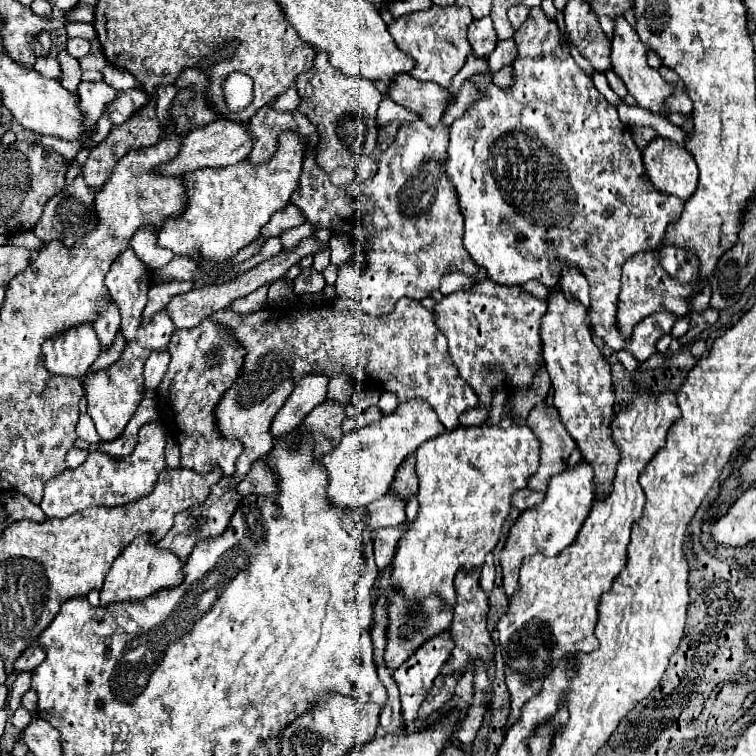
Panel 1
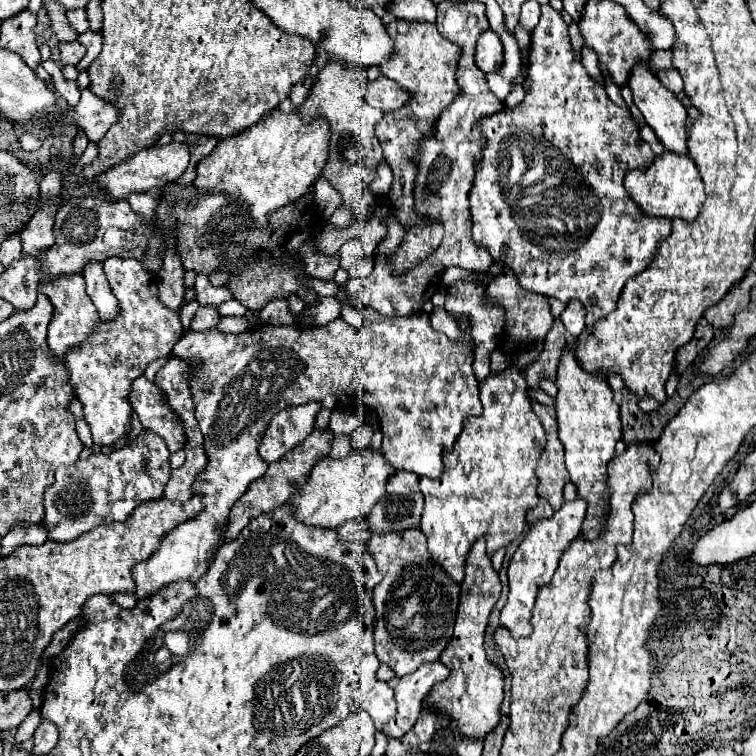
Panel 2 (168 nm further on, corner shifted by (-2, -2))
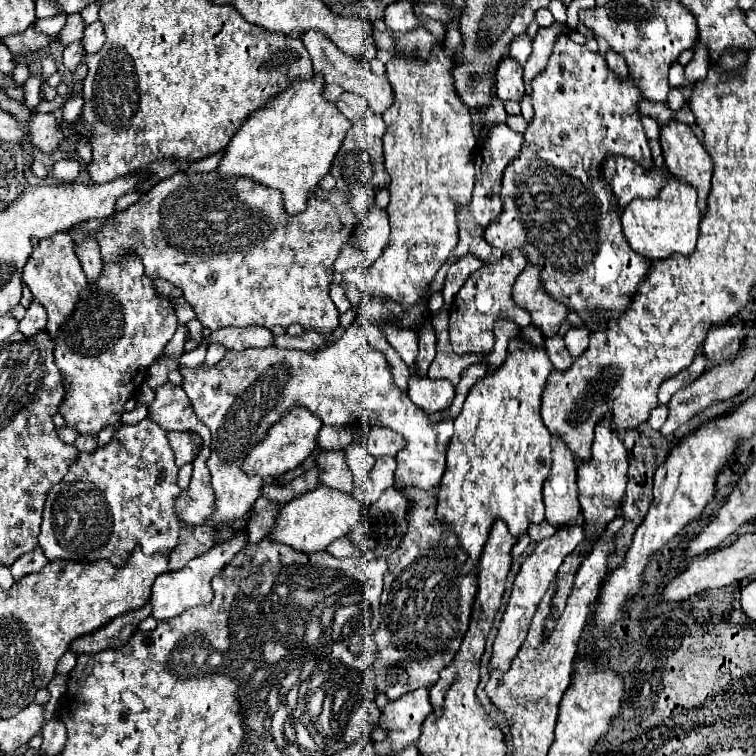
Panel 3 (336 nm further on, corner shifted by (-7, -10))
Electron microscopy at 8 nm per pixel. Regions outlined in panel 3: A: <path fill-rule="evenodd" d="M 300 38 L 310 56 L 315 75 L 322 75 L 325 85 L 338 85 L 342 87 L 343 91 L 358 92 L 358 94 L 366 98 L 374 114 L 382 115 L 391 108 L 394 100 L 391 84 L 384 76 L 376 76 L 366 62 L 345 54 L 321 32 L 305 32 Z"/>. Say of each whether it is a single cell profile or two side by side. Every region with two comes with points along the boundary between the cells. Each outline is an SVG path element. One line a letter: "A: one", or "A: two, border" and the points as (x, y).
A: one

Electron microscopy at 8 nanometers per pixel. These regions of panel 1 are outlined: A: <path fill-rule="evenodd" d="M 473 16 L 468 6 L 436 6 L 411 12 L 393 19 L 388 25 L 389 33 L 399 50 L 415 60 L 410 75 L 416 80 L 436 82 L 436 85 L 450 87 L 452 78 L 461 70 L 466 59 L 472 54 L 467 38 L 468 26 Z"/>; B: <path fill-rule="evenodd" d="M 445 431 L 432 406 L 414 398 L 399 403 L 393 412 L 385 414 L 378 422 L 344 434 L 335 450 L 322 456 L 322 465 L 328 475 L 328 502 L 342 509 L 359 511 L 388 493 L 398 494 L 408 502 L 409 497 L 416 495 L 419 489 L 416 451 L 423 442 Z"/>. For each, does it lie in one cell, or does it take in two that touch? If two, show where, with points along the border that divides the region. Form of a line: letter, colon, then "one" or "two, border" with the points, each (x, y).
A: one
B: two, border (415, 453), (411, 453), (398, 466), (389, 490), (390, 492)

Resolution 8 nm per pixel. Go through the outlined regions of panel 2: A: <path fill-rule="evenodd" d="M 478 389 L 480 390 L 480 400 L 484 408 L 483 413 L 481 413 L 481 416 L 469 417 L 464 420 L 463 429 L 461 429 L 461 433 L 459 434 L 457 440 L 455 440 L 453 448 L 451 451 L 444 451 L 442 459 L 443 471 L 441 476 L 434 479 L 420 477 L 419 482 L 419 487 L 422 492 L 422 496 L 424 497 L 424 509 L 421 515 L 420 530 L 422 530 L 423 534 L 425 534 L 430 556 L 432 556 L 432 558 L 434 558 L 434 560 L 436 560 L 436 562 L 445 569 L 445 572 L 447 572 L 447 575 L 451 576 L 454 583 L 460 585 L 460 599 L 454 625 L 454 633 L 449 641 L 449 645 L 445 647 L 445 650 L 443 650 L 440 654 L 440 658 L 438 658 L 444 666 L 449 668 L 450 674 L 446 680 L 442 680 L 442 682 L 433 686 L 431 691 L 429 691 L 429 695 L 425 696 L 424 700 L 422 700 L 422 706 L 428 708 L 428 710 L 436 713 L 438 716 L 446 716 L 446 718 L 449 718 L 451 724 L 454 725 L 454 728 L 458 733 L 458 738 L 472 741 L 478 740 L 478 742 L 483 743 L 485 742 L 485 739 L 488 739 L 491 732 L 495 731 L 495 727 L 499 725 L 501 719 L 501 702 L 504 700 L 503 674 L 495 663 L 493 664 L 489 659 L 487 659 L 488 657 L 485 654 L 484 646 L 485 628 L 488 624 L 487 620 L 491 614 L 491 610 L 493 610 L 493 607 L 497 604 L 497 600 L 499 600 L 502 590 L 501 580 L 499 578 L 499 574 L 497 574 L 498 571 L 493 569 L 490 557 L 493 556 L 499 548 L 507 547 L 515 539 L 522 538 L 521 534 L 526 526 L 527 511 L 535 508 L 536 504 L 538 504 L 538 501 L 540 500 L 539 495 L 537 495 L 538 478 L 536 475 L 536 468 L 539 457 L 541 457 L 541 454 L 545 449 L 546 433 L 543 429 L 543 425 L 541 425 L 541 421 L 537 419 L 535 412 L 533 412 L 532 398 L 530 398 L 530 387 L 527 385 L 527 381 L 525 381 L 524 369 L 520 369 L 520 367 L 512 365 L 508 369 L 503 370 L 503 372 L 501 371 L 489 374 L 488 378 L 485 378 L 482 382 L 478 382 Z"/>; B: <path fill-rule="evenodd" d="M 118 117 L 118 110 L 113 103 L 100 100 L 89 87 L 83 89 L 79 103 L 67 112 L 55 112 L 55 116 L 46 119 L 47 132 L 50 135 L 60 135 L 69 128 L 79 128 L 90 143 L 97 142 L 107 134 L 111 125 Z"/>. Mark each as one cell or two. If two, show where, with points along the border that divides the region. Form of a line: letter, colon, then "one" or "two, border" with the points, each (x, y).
A: two, border (489, 557), (486, 554), (485, 541), (478, 538), (466, 555), (464, 575), (460, 584)
B: one

